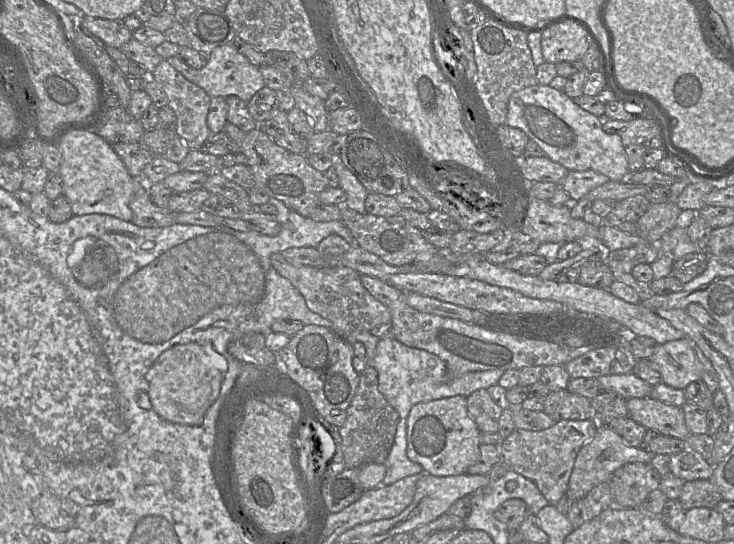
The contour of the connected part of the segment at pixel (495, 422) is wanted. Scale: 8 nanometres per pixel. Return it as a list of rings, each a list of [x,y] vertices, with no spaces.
[[[479,389],[467,397],[467,409],[482,433],[498,431],[503,409],[491,398],[488,389]]]

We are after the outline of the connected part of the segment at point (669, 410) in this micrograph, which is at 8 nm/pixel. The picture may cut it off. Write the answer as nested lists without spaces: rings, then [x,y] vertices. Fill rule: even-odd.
[[[650,396],[627,400],[628,416],[647,430],[686,440],[690,432],[681,407]]]

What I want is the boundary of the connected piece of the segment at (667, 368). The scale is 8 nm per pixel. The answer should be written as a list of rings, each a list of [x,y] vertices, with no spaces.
[[[685,336],[659,344],[647,361],[650,367],[660,373],[662,382],[675,389],[685,390],[691,382],[701,379],[702,376],[702,366],[696,356],[694,344]]]

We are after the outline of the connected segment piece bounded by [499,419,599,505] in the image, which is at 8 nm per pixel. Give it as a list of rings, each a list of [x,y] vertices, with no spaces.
[[[597,419],[555,422],[551,427],[532,431],[515,428],[499,444],[502,462],[508,469],[533,481],[551,505],[566,495],[569,478],[581,447],[596,433]]]

